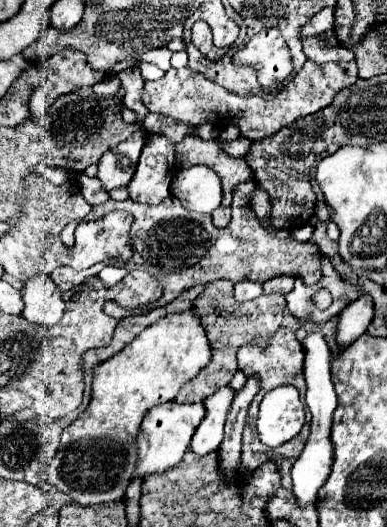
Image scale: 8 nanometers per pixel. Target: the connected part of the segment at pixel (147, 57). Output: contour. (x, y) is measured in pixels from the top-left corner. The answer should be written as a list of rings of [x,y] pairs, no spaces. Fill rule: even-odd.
[[[153,49],[153,51],[145,51],[145,53],[139,53],[135,59],[137,59],[137,67],[143,65],[143,63],[155,63],[159,69],[163,71],[169,71],[171,69],[171,51],[169,49]]]

